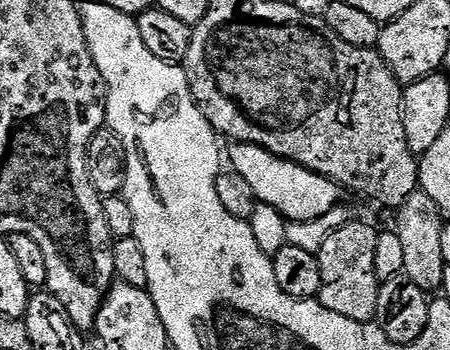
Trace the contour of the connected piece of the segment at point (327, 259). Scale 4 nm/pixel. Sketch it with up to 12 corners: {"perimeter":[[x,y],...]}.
{"perimeter":[[353,219],[322,242],[319,301],[376,320],[380,232]]}

